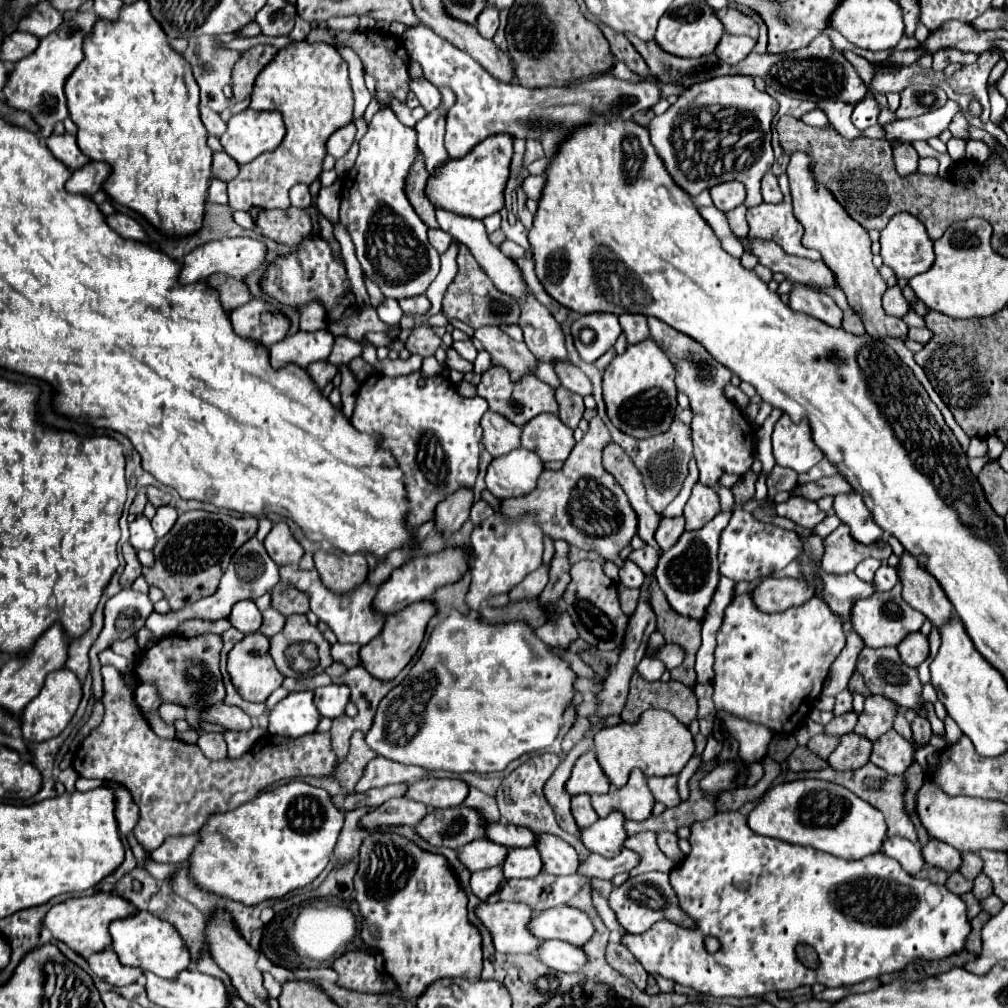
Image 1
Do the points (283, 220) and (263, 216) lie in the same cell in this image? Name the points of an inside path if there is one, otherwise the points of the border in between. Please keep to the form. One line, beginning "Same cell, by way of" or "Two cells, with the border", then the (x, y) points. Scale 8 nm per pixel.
Same cell, by way of (282, 223), (267, 225)

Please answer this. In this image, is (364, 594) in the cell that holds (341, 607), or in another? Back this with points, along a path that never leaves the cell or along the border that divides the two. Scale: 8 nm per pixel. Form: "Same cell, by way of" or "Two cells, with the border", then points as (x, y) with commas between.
Same cell, by way of (351, 597)

